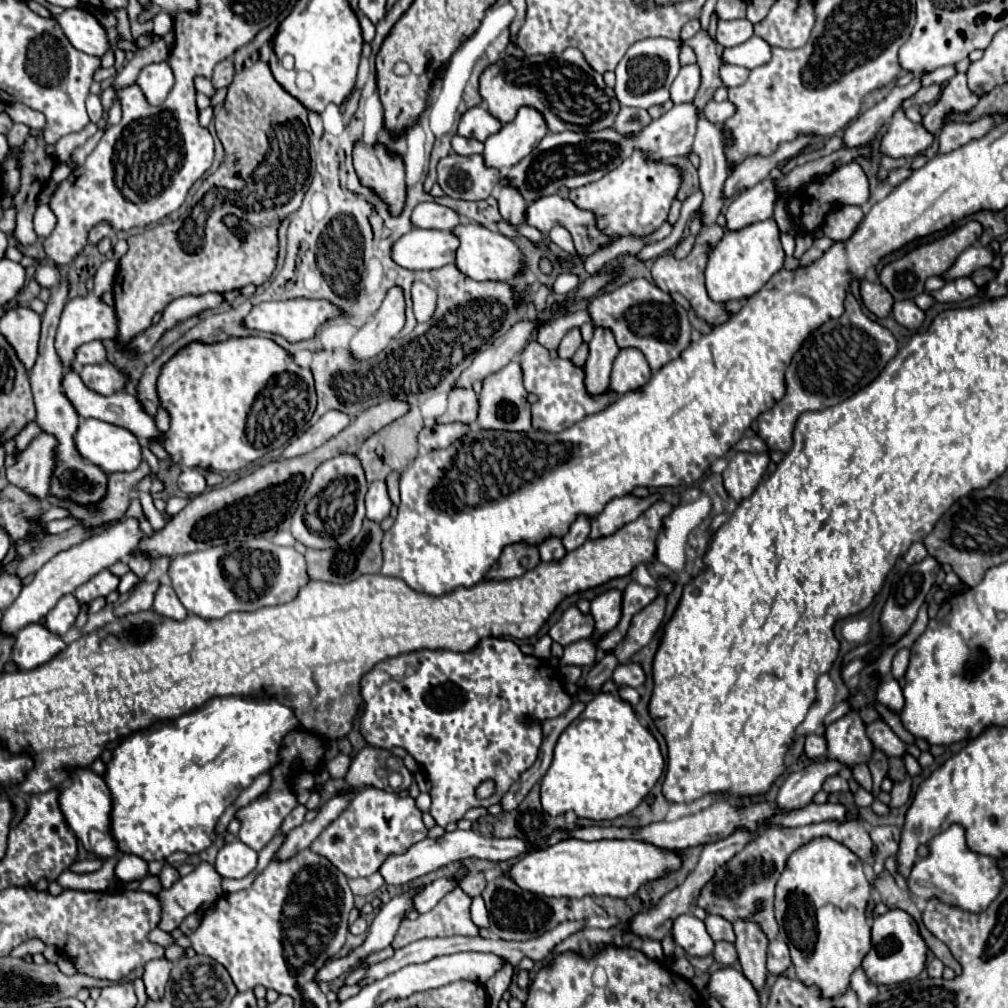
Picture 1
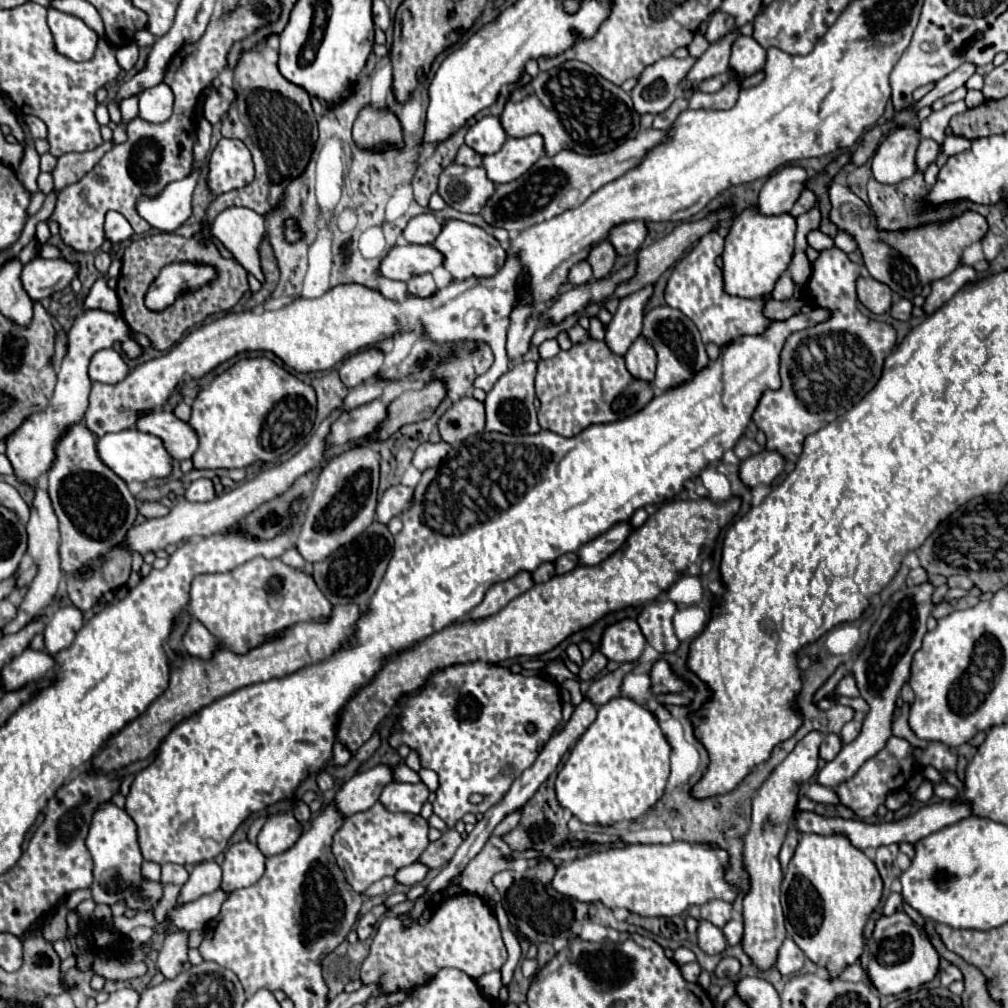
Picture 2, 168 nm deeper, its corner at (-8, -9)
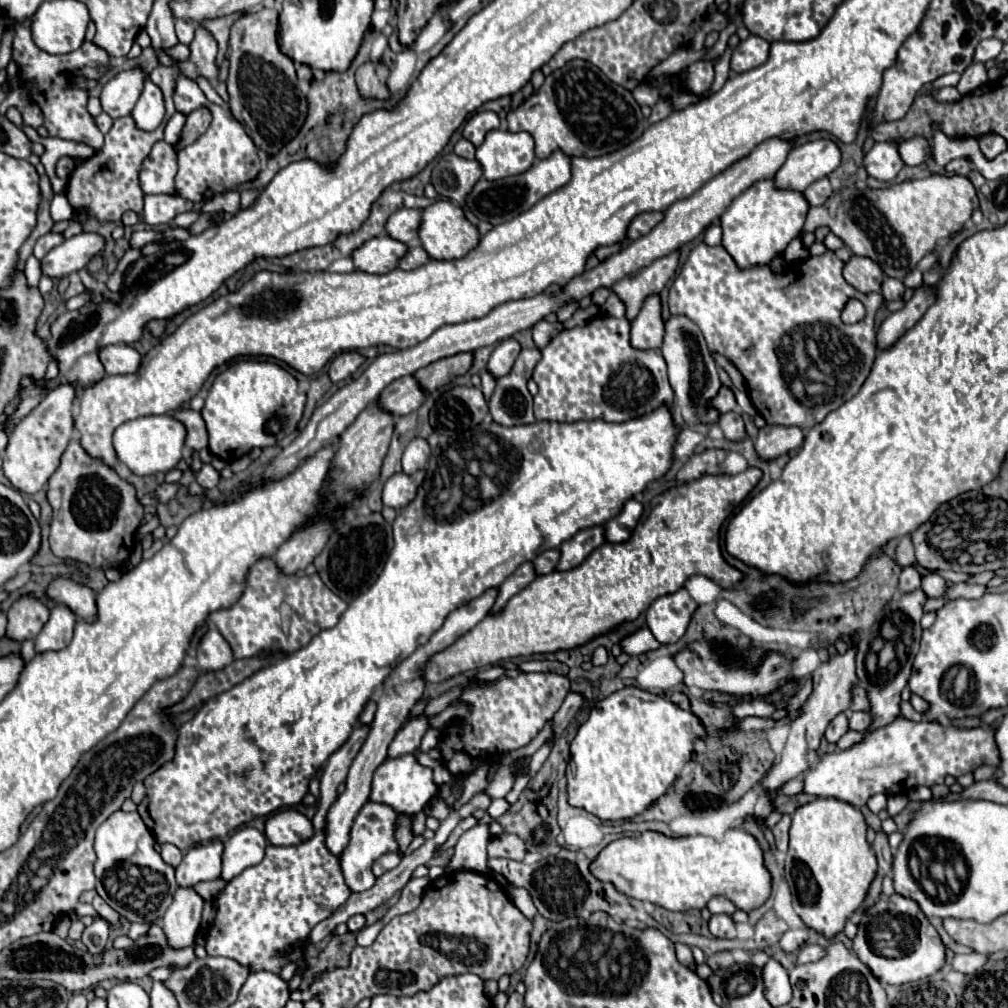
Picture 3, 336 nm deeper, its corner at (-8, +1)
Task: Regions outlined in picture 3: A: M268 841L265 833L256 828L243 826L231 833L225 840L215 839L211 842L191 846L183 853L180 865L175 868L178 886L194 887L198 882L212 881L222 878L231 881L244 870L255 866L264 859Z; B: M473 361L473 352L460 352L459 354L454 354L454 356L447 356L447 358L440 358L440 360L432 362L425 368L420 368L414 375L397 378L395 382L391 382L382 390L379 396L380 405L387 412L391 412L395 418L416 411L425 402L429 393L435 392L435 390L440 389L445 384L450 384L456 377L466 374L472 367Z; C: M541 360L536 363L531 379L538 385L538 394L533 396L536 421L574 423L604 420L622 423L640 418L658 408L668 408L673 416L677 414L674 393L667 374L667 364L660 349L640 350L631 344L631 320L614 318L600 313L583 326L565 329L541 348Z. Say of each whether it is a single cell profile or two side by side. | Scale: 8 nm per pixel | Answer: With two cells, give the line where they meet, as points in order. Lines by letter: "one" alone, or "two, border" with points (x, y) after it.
A: two, border (224, 840), (220, 859), (221, 877)
B: two, border (412, 375), (420, 384), (428, 393)
C: one

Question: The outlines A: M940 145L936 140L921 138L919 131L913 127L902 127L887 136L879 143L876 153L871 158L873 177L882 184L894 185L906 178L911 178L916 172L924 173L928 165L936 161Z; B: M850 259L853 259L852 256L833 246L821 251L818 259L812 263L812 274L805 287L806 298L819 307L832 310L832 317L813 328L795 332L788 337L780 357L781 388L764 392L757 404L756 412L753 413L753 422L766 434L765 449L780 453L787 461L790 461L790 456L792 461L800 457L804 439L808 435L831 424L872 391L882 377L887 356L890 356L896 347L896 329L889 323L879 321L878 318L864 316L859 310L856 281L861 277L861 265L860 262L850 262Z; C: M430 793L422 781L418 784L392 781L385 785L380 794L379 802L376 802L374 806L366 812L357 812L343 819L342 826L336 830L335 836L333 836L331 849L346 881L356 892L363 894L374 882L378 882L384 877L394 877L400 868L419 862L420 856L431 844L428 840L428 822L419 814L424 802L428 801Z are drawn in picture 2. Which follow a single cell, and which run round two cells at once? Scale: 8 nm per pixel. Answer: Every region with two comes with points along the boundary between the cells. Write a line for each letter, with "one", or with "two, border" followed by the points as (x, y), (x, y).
A: two, border (921, 138), (915, 152), (915, 164), (919, 171)
B: one
C: two, border (379, 802), (389, 811), (418, 813)

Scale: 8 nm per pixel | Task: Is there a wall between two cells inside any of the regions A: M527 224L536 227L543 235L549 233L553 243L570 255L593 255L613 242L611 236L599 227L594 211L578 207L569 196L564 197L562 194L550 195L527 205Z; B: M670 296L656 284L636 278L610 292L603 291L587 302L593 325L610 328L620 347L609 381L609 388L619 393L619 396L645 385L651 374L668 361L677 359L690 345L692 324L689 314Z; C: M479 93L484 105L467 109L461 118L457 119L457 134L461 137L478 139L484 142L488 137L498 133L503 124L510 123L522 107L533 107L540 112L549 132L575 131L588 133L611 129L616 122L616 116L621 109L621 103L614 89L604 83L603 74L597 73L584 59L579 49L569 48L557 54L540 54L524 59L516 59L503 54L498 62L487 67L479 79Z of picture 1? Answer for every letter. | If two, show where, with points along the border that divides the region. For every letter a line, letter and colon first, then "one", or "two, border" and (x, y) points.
A: two, border (548, 232), (555, 225), (561, 225), (570, 234), (577, 253)
B: two, border (620, 350), (626, 346), (637, 348), (643, 354), (651, 373)
C: two, border (485, 105), (493, 115), (503, 123)

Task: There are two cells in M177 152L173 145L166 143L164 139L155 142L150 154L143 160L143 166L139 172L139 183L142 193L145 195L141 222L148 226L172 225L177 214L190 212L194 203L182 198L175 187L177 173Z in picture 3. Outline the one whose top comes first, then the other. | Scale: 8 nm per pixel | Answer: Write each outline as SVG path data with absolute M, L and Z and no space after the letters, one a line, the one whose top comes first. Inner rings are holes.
M164 139L155 142L150 154L143 160L139 172L142 193L149 195L176 195L177 152Z
M149 195L144 198L141 222L148 226L172 225L177 214L190 212L194 203L176 195Z

